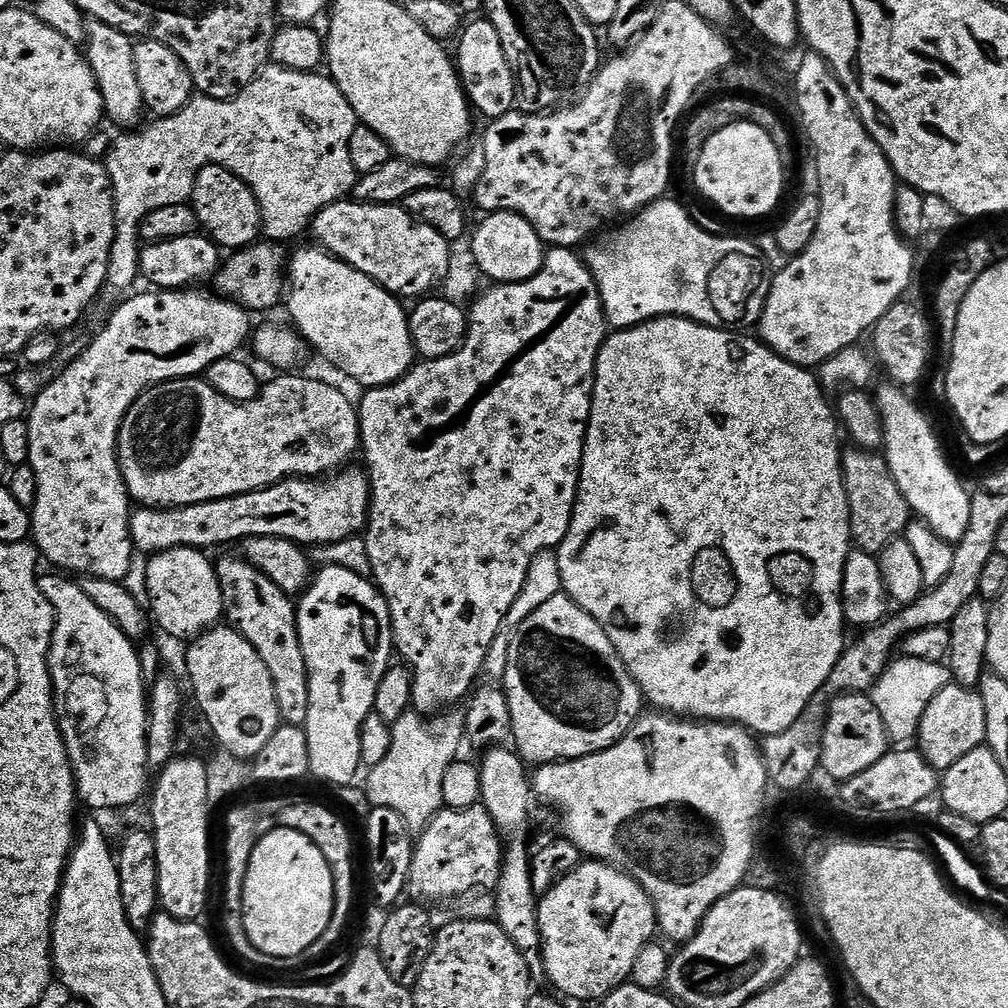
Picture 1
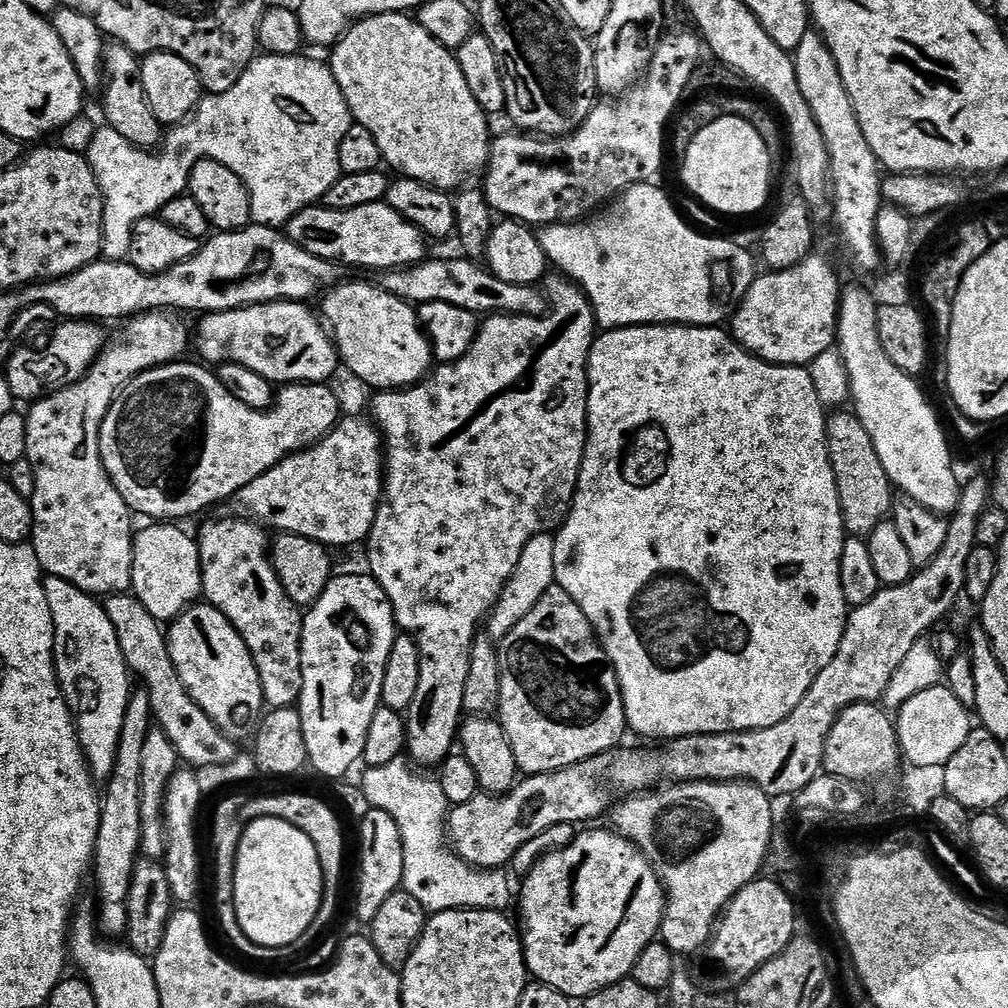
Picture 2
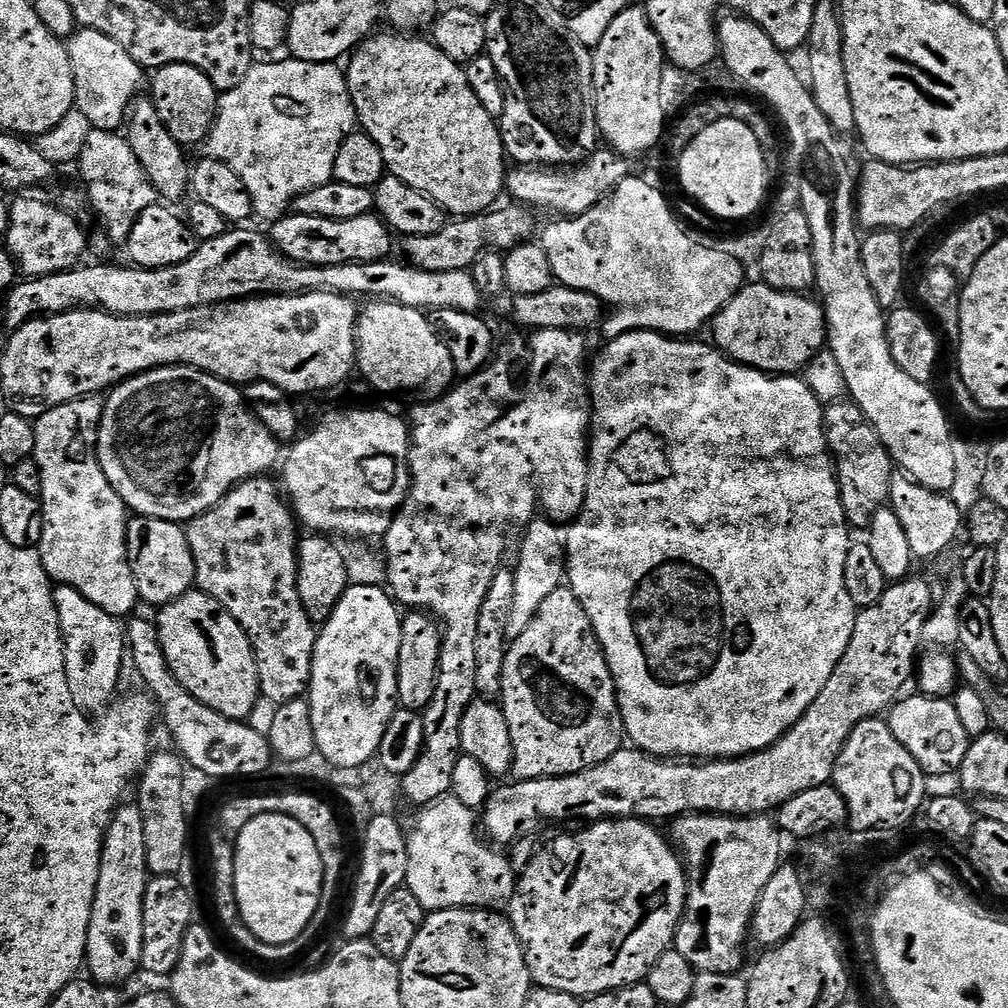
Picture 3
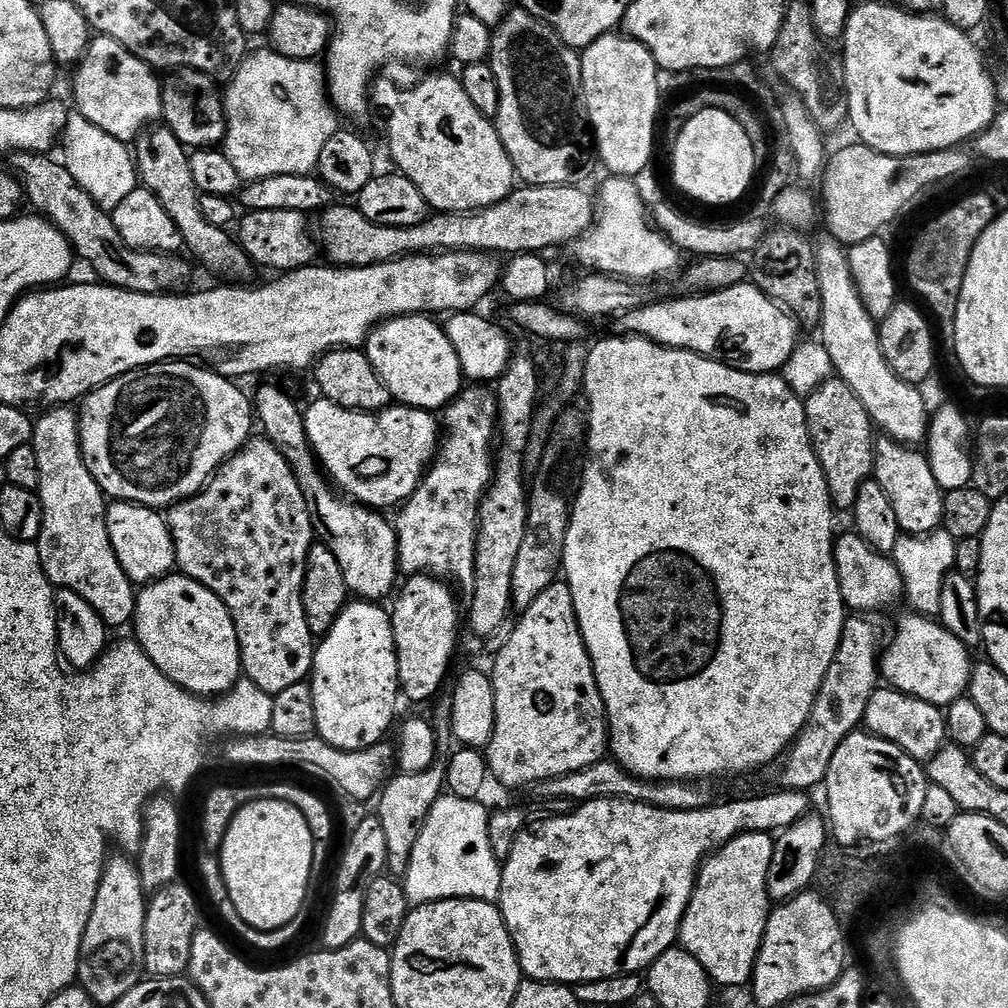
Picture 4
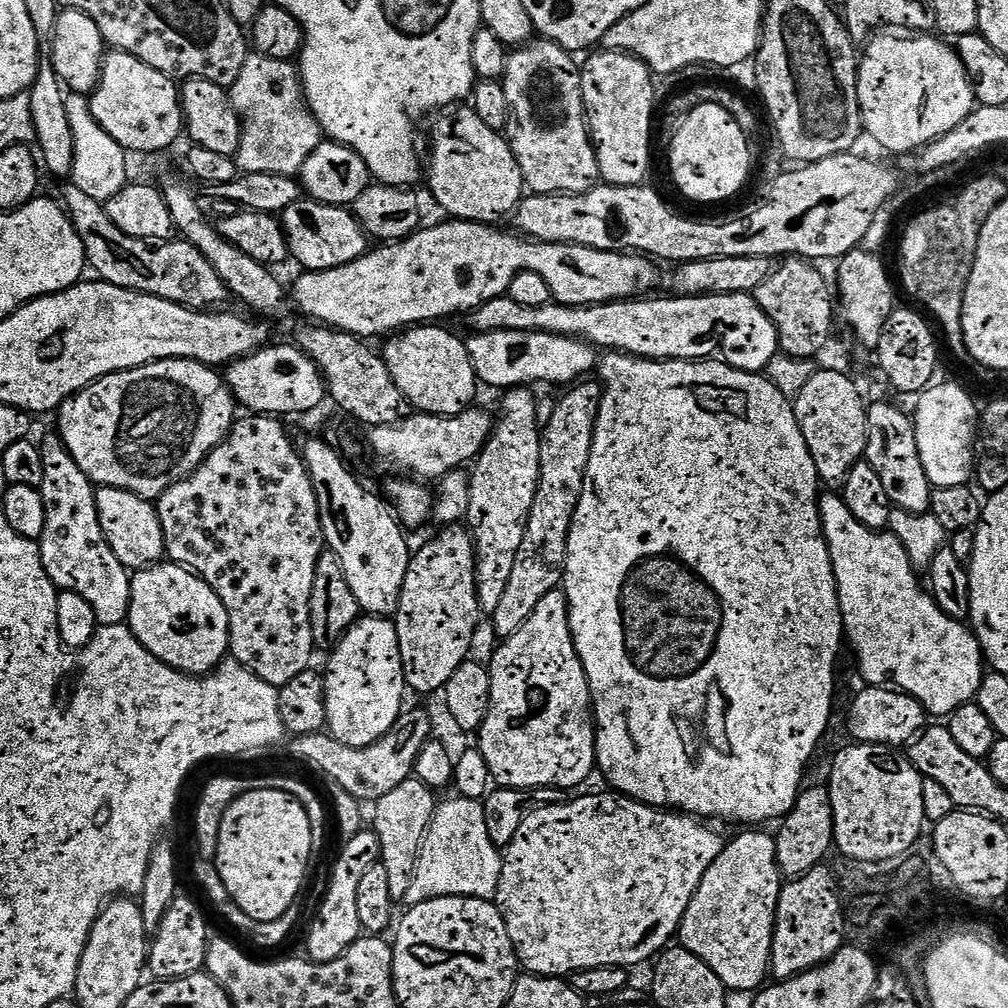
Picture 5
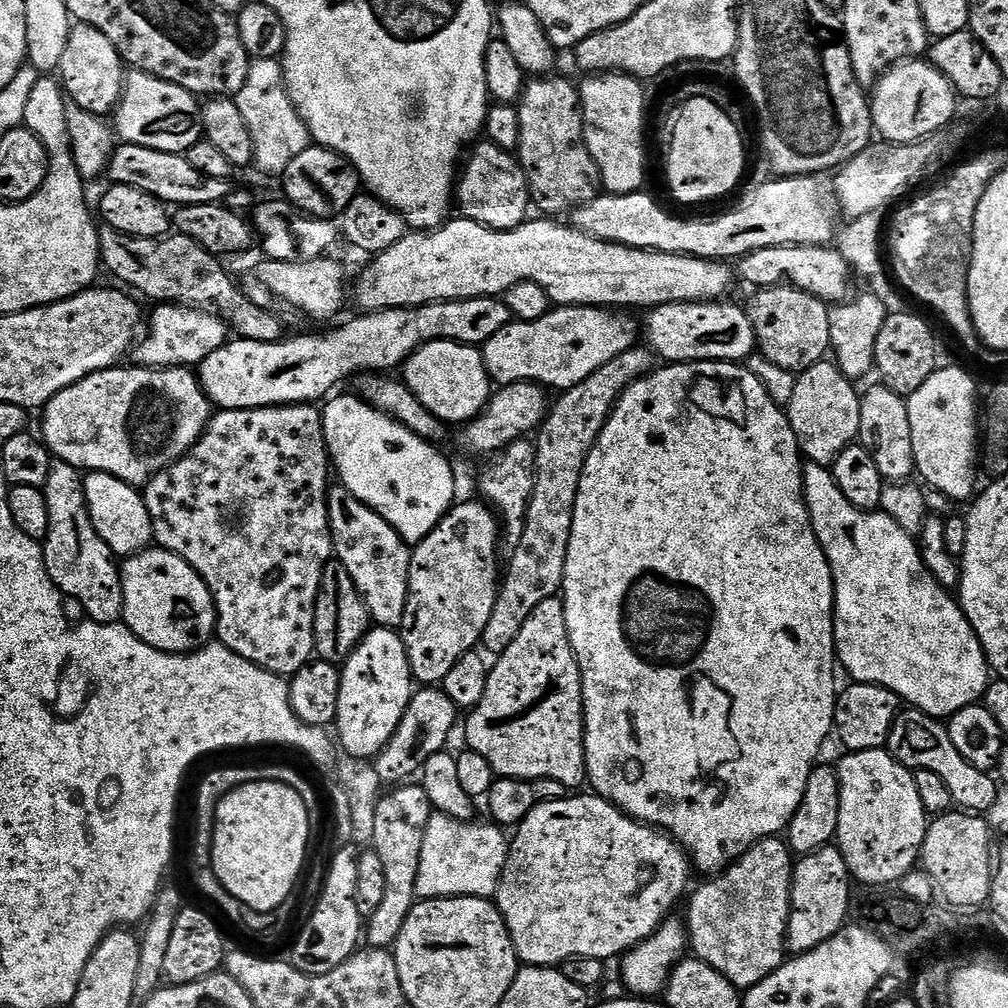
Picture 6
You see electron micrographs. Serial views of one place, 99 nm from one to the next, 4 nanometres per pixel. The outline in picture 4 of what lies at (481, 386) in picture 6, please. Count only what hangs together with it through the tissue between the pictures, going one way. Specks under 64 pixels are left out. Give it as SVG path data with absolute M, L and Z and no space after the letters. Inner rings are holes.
M424 314L394 316L368 333L367 358L397 405L443 410L462 391L466 377L460 370L458 354L454 354L454 346L450 346L443 327L432 320L435 319Z

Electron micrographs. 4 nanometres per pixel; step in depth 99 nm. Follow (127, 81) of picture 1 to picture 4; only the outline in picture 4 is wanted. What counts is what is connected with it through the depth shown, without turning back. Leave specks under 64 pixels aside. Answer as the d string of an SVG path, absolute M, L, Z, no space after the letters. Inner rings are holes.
M149 126L134 141L134 159L139 183L150 190L150 194L154 194L158 202L162 202L162 210L170 214L174 226L178 226L178 234L182 234L187 255L213 272L220 279L217 281L227 282L232 286L251 285L255 281L252 279L256 272L258 273L257 265L252 263L239 239L228 228L219 228L208 222L199 208L201 193L194 186L189 149L178 142L178 138L168 127Z

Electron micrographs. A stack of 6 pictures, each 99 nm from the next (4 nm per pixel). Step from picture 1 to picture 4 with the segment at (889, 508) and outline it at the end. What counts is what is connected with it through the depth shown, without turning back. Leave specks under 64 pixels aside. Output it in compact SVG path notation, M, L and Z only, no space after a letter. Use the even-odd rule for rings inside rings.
M833 378L822 382L814 394L806 397L804 409L808 433L814 454L824 471L832 507L837 513L851 513L858 490L872 476L872 463L876 461L876 440L872 436L874 425L868 417L866 406L862 406L858 394L854 394L844 380Z

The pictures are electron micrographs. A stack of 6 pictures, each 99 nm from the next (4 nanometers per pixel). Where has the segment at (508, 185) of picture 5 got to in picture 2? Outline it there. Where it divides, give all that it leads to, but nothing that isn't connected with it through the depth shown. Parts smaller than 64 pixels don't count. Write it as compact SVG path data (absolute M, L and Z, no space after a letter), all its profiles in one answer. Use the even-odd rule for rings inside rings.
M391 12L358 20L335 44L330 55L332 73L342 90L342 98L346 98L353 121L374 134L381 161L389 164L387 167L393 173L396 171L401 177L429 184L449 194L475 181L472 180L475 176L485 175L494 139L494 132L488 129L490 117L478 106L474 94L470 94L470 86L466 86L455 55L430 38L430 34L422 30L419 19Z

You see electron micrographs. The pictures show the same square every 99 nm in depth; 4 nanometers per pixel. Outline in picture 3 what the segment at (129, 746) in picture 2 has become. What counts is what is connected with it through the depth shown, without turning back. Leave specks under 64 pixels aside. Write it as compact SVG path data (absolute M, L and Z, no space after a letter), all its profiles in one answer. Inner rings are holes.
M124 802L112 814L100 851L98 886L86 934L86 972L101 986L120 984L140 968L142 958L142 902L150 873L146 864L145 831L136 802Z

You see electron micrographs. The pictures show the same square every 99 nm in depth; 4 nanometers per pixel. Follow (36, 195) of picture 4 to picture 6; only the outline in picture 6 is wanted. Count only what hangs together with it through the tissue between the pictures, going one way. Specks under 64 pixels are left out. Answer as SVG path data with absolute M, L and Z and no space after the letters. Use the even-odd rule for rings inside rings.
M104 226L99 229L100 262L112 276L117 276L129 289L137 288L152 302L187 304L190 308L203 308L220 317L239 339L250 342L279 344L286 336L286 325L275 311L254 306L246 298L243 287L232 281L217 257L211 256L194 238L169 234L158 240L123 236Z

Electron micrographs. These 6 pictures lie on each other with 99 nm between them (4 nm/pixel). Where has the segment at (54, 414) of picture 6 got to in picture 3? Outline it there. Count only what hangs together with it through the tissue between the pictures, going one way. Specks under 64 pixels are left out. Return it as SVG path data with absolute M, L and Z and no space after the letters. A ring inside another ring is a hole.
M165 364L163 368L152 368L148 372L139 372L136 376L129 376L127 380L120 381L107 393L104 400L104 413L100 419L100 433L96 436L96 457L100 459L100 465L110 486L114 486L114 490L124 499L129 509L138 516L169 520L179 525L210 510L240 481L267 473L269 471L267 468L276 460L276 447L278 447L276 437L272 436L270 430L266 430L266 426L262 426L262 422L252 413L252 409L245 401L243 391L237 385L219 380L209 372L199 372L196 368L188 367L187 364Z

